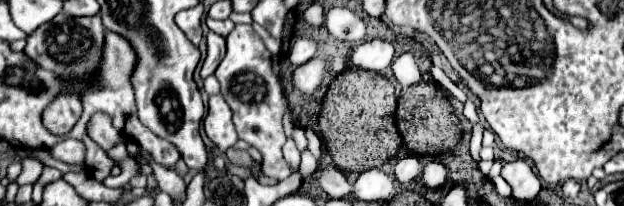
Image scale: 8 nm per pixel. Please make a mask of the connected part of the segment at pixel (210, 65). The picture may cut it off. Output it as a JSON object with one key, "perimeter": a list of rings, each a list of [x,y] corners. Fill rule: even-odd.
{"perimeter":[[[208,32],[206,36],[208,40],[208,56],[204,60],[204,66],[202,66],[202,78],[208,78],[210,74],[214,74],[214,70],[218,68],[218,64],[222,62],[224,54],[226,54],[226,40],[214,32]]]}

